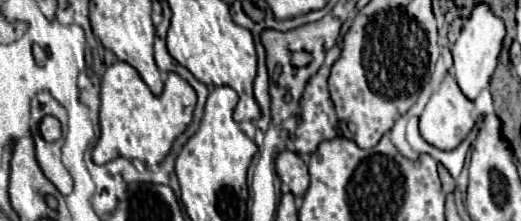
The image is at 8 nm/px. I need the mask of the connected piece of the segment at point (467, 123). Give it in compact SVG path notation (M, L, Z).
M446 73L446 77L442 79L440 87L430 95L428 105L424 107L422 115L420 115L420 135L434 147L438 149L454 149L458 147L468 133L474 129L474 119L472 119L472 111L474 111L474 101L470 101L458 87L456 79Z

